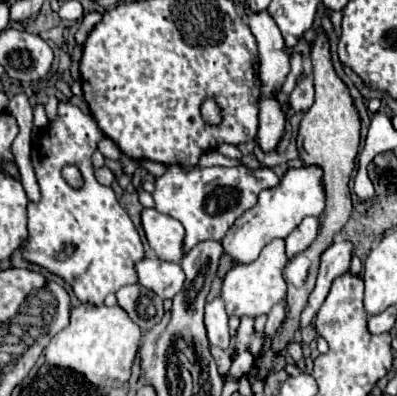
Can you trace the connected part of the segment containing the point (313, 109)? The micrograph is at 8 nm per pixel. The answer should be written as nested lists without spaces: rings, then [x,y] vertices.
[[[320,32],[314,48],[312,48],[312,66],[314,66],[314,88],[316,88],[316,100],[310,106],[310,110],[304,112],[304,118],[300,122],[300,156],[306,164],[318,164],[324,170],[324,192],[326,192],[326,208],[320,214],[320,228],[318,228],[318,238],[316,242],[306,248],[306,256],[312,262],[312,268],[308,272],[306,284],[300,290],[294,290],[294,294],[286,296],[286,318],[282,322],[282,326],[276,332],[274,338],[274,348],[276,350],[284,350],[286,344],[292,340],[294,332],[298,330],[298,322],[300,322],[300,312],[306,306],[306,300],[314,288],[316,276],[318,276],[318,266],[320,266],[320,256],[322,252],[334,242],[334,236],[342,230],[342,226],[346,224],[346,220],[350,218],[352,212],[352,202],[350,202],[350,188],[348,188],[348,178],[354,170],[354,158],[358,152],[358,144],[360,144],[360,118],[358,118],[358,110],[354,104],[354,98],[350,96],[348,86],[342,82],[342,78],[336,74],[334,66],[332,66],[332,58],[330,58],[330,42],[328,42],[328,34]]]

